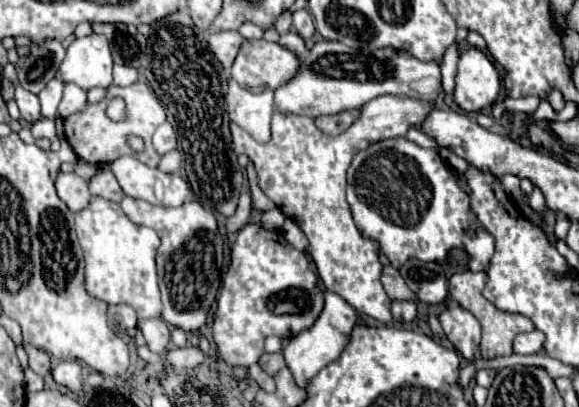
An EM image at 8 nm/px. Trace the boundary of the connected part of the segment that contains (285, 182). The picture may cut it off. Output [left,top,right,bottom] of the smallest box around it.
[231,95,433,325]

